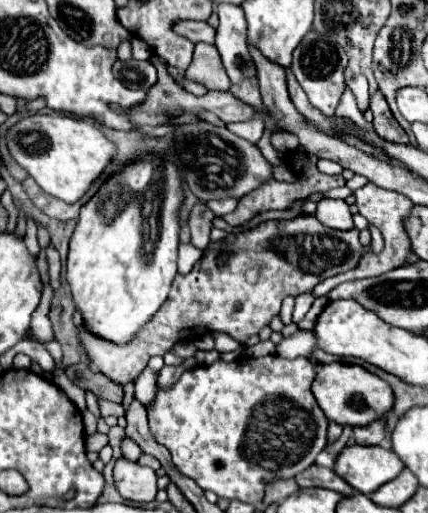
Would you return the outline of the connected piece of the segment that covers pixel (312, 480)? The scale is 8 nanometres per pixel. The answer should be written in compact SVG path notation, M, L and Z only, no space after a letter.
M317 464L303 470L303 474L297 474L295 480L301 488L319 486L319 488L339 490L341 494L353 494L353 488L347 486L347 482L343 482L331 468L323 468L323 466L317 466Z

